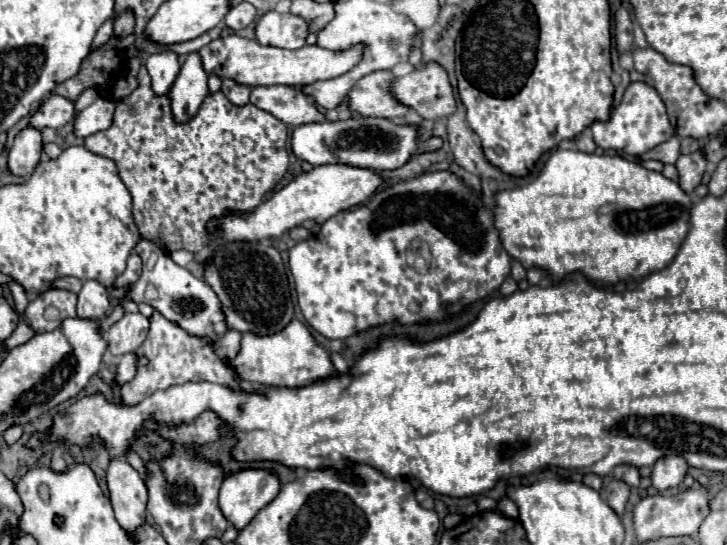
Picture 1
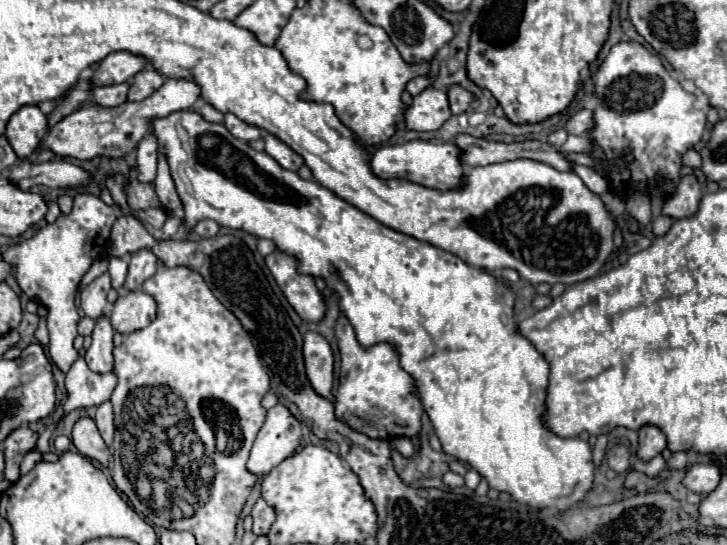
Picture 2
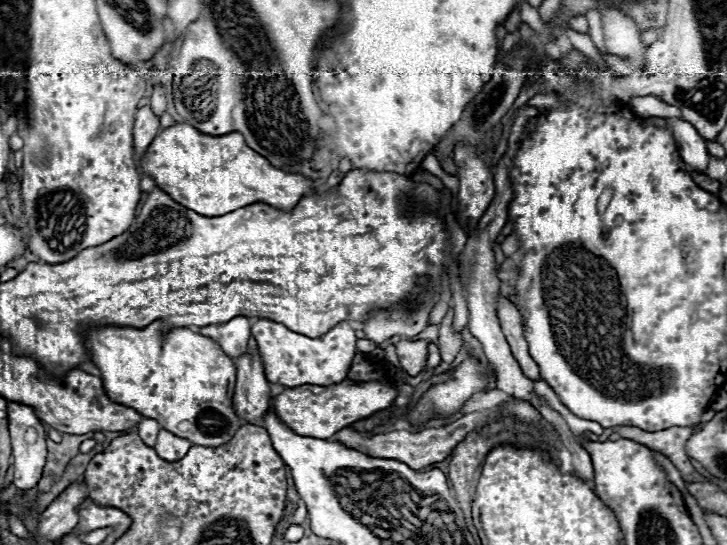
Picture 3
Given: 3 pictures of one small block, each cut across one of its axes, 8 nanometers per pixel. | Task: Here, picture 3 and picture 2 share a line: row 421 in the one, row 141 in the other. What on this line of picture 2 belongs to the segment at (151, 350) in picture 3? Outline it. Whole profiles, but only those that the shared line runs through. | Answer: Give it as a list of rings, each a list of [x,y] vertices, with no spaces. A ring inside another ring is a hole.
[[[178,110],[178,112],[172,112],[170,116],[156,118],[156,120],[152,120],[152,134],[158,140],[158,154],[164,156],[168,166],[170,166],[172,180],[176,184],[182,206],[186,210],[186,216],[184,216],[186,228],[192,230],[200,220],[210,218],[220,226],[226,226],[226,228],[232,228],[232,230],[242,230],[242,232],[246,232],[250,236],[256,236],[256,238],[268,238],[276,244],[276,248],[280,252],[286,252],[286,254],[290,254],[298,260],[296,270],[300,274],[308,274],[312,278],[322,278],[326,282],[326,286],[338,294],[340,312],[350,320],[360,346],[370,348],[370,346],[380,344],[380,342],[386,342],[386,344],[394,346],[394,350],[400,356],[402,370],[406,370],[414,378],[414,388],[416,388],[414,394],[422,402],[422,406],[424,406],[424,410],[426,410],[426,414],[428,414],[428,418],[430,418],[430,422],[432,422],[432,426],[434,426],[434,430],[436,430],[436,434],[442,442],[442,450],[446,454],[458,458],[460,462],[470,464],[474,470],[478,470],[488,480],[490,488],[512,494],[512,498],[518,500],[520,504],[528,504],[528,506],[536,506],[536,508],[566,510],[566,508],[574,506],[576,502],[580,502],[584,498],[584,494],[592,488],[592,476],[594,476],[592,446],[590,446],[590,442],[580,440],[580,438],[560,438],[554,432],[550,432],[550,428],[546,428],[544,414],[546,414],[546,390],[548,390],[548,382],[550,382],[550,364],[546,362],[544,354],[538,352],[534,348],[534,344],[520,334],[518,322],[514,318],[516,294],[510,290],[508,284],[496,280],[494,276],[486,274],[480,268],[474,268],[474,266],[466,264],[464,260],[460,260],[458,256],[454,256],[454,254],[450,254],[442,248],[436,248],[428,242],[420,242],[412,236],[406,236],[402,232],[396,232],[396,230],[376,222],[374,218],[370,218],[362,210],[350,206],[348,202],[344,202],[342,198],[338,198],[334,192],[326,190],[318,182],[302,180],[296,172],[280,168],[280,164],[276,164],[276,160],[272,160],[266,152],[254,150],[250,144],[244,144],[242,140],[236,140],[228,132],[228,128],[224,128],[224,124],[212,124],[212,122],[204,120],[198,112]]]

